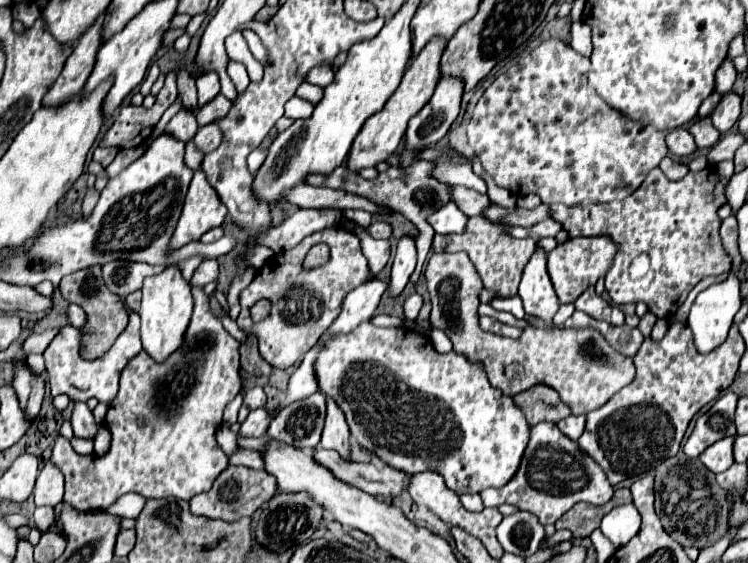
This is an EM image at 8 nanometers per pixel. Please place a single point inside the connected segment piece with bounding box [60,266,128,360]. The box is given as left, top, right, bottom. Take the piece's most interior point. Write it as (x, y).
(106, 316)

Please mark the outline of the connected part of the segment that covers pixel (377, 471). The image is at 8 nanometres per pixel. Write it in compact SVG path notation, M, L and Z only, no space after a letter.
M318 448L312 452L312 458L316 464L338 474L338 480L352 484L372 496L374 494L398 496L408 482L408 474L400 470L392 470L382 462L380 464L378 462L370 462L370 464L340 462L340 454L336 454L336 450Z

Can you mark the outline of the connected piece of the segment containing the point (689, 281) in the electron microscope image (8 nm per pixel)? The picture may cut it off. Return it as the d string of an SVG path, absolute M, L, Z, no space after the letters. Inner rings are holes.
M714 166L700 172L688 172L682 180L668 180L660 168L648 172L640 190L624 202L610 202L604 206L576 206L576 210L560 204L550 206L550 218L562 224L568 238L578 236L608 236L618 244L618 252L606 272L606 290L616 306L628 302L646 302L650 312L658 318L674 314L688 292L706 276L716 276L732 268L732 258L722 246L718 228L718 208L724 206L726 186L730 178L716 174ZM646 252L650 270L646 276L632 280L628 268L632 260Z

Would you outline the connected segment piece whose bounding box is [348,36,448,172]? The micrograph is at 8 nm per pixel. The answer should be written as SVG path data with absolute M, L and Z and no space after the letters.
M436 36L432 38L424 48L422 52L412 60L412 64L406 68L406 74L400 82L400 86L396 88L396 92L386 100L384 108L376 114L372 114L372 118L368 118L366 126L360 130L360 134L356 136L356 142L352 144L352 150L350 150L350 156L348 156L348 168L352 172L358 172L360 168L364 166L376 166L378 162L384 162L388 156L394 154L394 150L398 148L406 128L408 128L408 120L422 110L422 106L430 100L430 96L434 94L434 88L440 80L440 58L442 58L442 52L446 48L446 42L444 38Z

